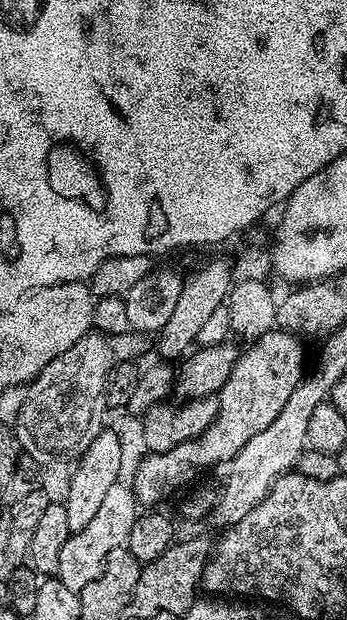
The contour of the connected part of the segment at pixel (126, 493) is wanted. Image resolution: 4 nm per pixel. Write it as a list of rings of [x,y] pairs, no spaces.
[[[119,483],[113,485],[106,494],[100,507],[96,510],[96,515],[79,533],[71,533],[69,539],[64,543],[60,550],[59,569],[57,571],[57,580],[68,587],[68,591],[81,593],[92,579],[96,579],[102,573],[104,563],[112,551],[125,546],[128,535],[132,527],[138,522],[140,516],[140,502],[134,495],[133,488],[129,484]]]

